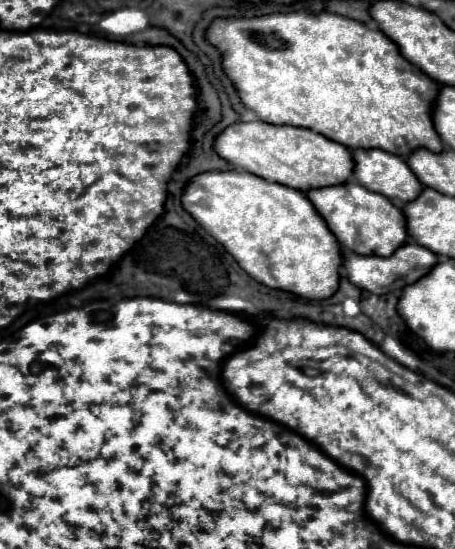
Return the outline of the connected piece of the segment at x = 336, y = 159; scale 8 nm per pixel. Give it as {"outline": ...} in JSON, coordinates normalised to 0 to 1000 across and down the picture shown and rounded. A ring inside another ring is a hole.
{"outline":[[[516,222],[499,230],[468,259],[473,277],[495,288],[516,310],[552,313],[560,321],[574,321],[596,332],[613,332],[622,339],[675,350],[684,342],[710,342],[710,339],[732,339],[749,335],[771,324],[771,277],[754,262],[741,262],[688,237],[675,233],[648,233],[648,230],[609,230],[609,226],[587,226],[587,222]]]}

